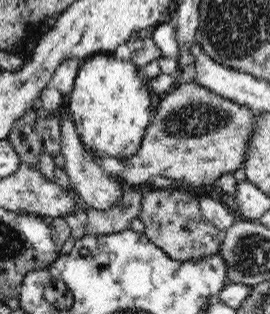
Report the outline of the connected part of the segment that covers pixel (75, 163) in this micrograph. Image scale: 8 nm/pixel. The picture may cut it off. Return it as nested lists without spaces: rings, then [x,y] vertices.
[[[63,116],[59,118],[59,124],[61,128],[61,154],[58,161],[67,173],[75,192],[83,198],[85,204],[94,209],[107,210],[111,206],[117,206],[124,193],[119,182],[115,180],[115,177],[107,176],[101,166],[97,165],[93,155],[89,153],[84,142],[80,140],[75,123],[72,122],[71,118]]]

